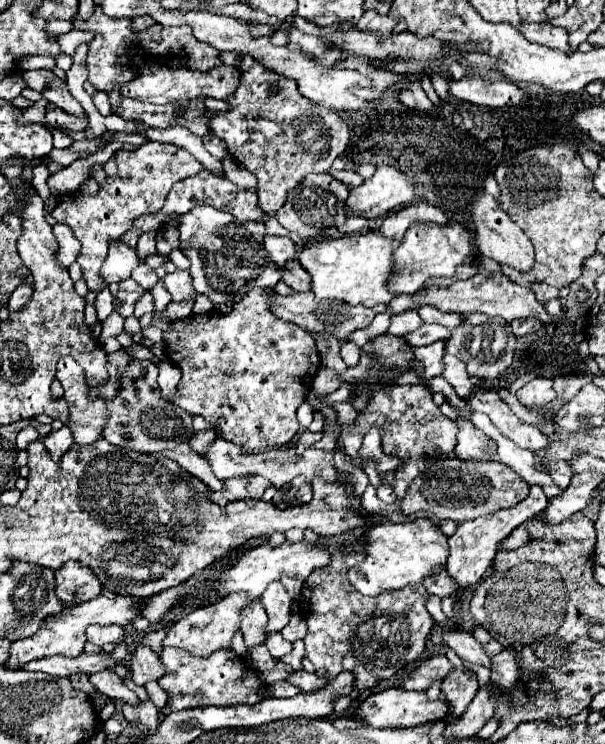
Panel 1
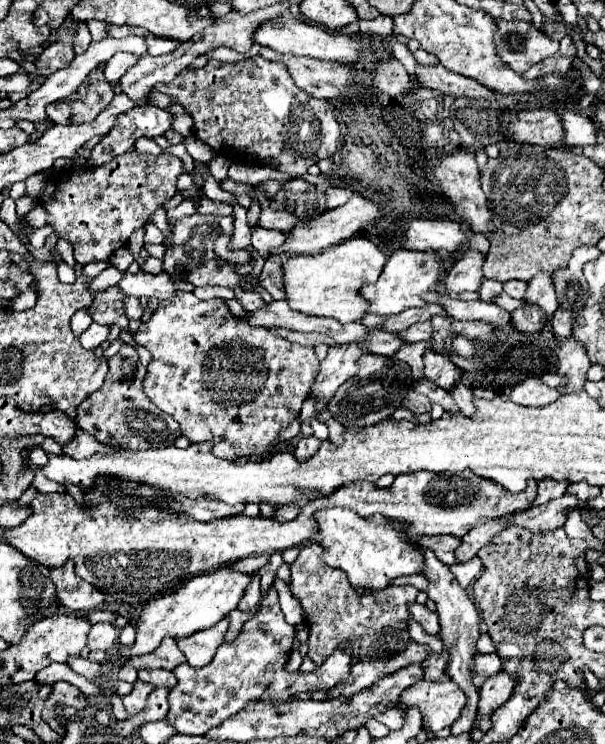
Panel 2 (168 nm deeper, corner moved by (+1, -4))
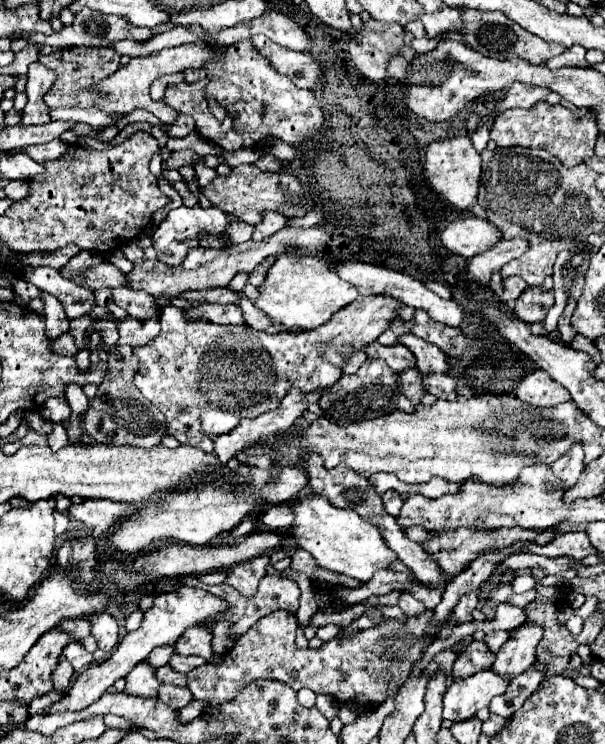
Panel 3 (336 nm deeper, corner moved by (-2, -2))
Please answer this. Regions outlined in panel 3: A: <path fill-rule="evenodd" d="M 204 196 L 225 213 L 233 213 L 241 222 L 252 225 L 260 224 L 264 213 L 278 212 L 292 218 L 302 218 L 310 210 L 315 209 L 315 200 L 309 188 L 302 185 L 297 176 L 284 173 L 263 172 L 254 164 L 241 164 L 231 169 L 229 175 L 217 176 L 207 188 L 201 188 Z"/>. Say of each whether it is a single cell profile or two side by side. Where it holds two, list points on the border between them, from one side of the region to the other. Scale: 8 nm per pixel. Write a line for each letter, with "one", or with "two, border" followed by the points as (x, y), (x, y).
A: one

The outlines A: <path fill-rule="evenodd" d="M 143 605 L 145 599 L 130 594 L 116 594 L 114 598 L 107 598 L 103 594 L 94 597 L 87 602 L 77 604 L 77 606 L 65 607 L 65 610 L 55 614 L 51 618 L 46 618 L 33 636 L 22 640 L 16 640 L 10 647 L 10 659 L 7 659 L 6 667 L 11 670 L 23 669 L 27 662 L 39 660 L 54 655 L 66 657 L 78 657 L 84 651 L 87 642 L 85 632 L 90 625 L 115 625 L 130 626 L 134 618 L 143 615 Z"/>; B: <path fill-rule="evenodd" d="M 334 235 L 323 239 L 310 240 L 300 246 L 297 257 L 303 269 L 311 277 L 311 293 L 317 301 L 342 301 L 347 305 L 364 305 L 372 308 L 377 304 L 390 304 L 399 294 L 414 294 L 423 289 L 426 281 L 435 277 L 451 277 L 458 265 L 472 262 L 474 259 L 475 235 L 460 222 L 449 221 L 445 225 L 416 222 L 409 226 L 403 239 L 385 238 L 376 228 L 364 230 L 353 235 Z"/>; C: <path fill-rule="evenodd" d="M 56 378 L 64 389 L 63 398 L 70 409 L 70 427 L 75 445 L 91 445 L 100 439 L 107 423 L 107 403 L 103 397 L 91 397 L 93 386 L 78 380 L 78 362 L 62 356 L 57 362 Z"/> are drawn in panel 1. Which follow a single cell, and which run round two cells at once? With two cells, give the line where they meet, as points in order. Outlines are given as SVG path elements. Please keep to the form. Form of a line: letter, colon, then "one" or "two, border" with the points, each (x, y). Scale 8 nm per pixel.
A: one
B: two, border (403, 239), (393, 252), (392, 276), (386, 282), (387, 288), (394, 295)
C: one

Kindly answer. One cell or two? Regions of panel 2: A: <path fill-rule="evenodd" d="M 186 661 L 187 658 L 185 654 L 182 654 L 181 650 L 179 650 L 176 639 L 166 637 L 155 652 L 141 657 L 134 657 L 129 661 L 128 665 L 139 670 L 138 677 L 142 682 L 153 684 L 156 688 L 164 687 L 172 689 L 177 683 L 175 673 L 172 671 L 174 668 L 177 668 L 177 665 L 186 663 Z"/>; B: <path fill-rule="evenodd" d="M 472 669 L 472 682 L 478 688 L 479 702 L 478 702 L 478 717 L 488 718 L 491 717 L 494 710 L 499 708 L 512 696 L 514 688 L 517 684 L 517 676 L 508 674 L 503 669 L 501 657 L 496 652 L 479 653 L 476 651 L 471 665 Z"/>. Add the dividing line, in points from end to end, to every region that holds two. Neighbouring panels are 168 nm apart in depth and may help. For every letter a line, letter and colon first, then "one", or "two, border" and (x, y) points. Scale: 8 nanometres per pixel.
A: two, border (139, 670), (142, 668), (164, 668), (171, 671)
B: two, border (504, 669), (489, 675), (479, 686), (479, 689)

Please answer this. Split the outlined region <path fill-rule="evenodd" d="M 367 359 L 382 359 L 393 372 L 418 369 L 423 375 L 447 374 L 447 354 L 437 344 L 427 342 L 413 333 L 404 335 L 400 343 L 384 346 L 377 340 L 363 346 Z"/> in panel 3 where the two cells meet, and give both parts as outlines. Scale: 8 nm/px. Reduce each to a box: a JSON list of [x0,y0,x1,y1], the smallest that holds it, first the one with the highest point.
[[400,333,449,375],[363,340,417,372]]

